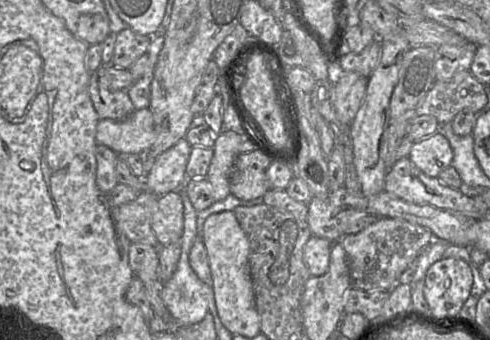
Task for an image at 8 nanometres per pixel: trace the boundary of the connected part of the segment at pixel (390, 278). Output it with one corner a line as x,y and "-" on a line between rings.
384,217
363,230
343,236
339,241
348,258
351,287
360,290
390,291
398,283
401,273
415,261
419,253
434,240
434,235
425,227
412,224
402,219

